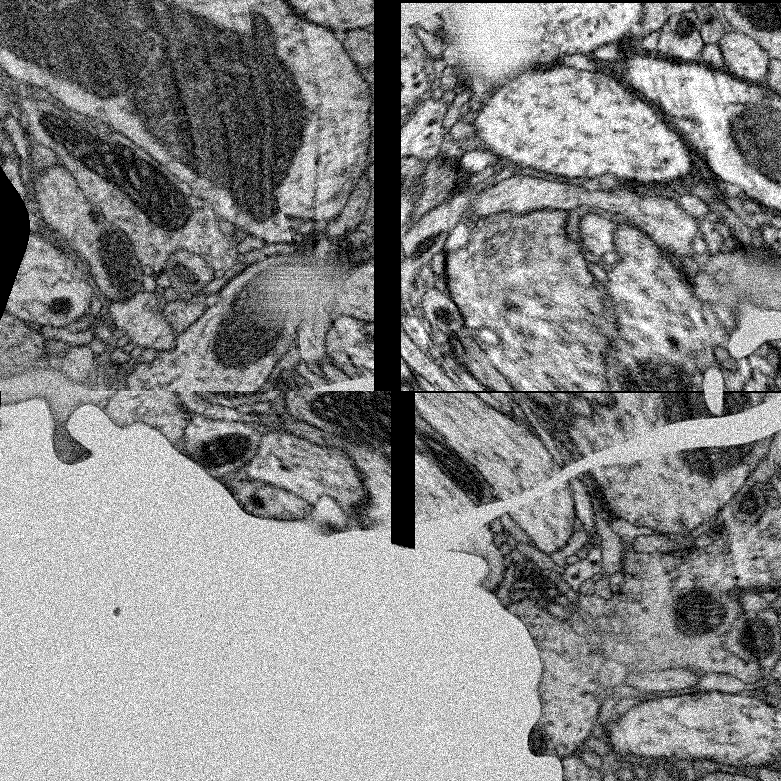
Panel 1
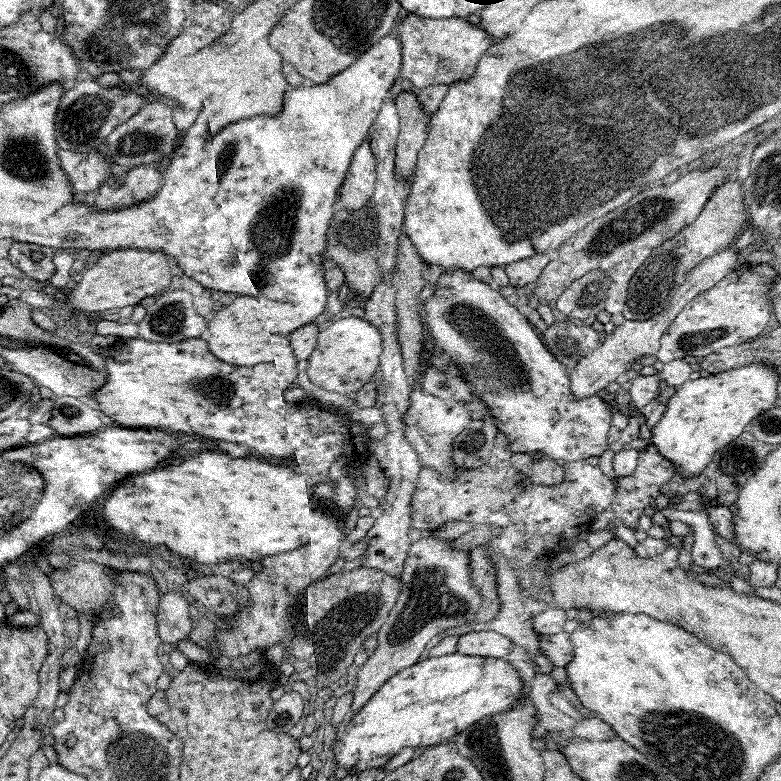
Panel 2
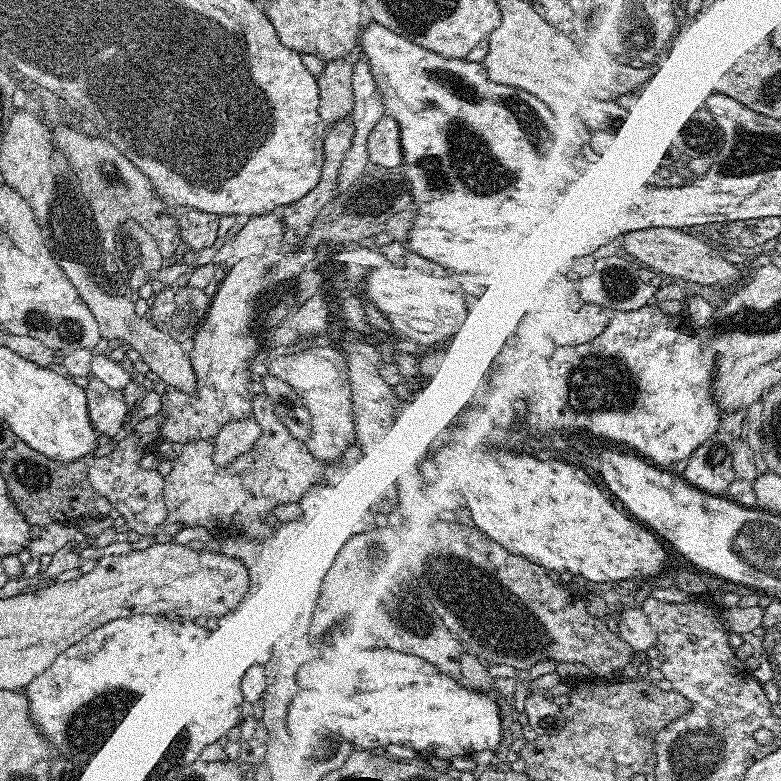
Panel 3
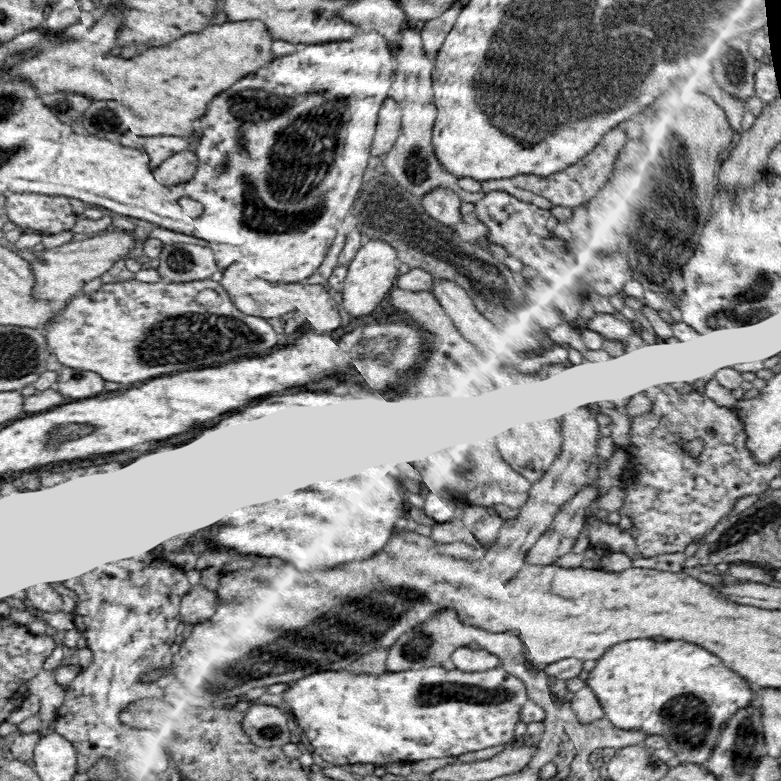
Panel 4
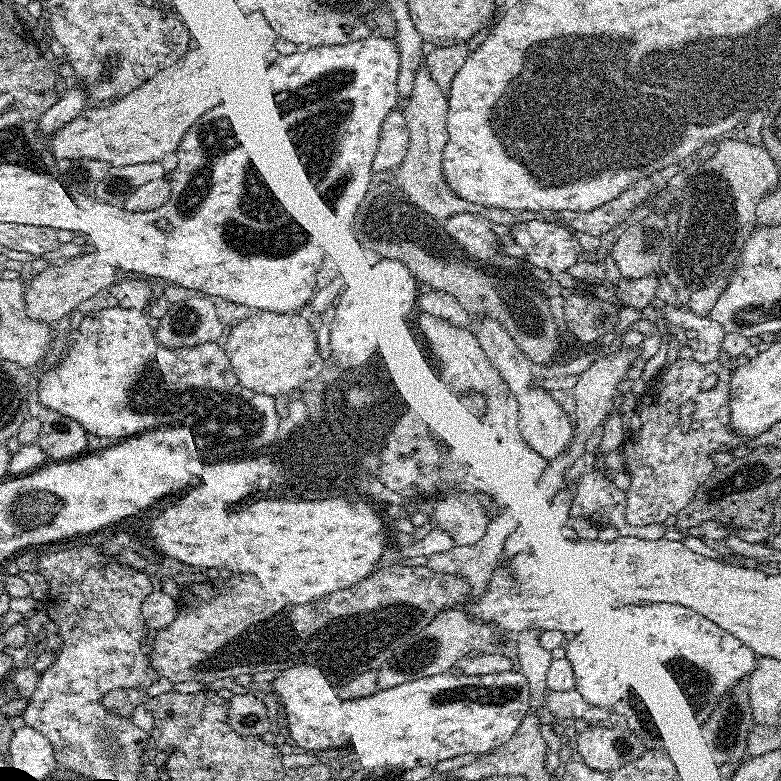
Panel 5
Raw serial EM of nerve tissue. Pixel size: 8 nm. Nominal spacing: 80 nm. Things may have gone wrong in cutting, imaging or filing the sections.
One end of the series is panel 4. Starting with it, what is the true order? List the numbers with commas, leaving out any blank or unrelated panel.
4, 5, 3, 2, 1

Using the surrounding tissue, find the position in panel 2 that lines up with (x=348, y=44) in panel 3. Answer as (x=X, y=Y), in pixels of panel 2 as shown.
(x=405, y=65)

